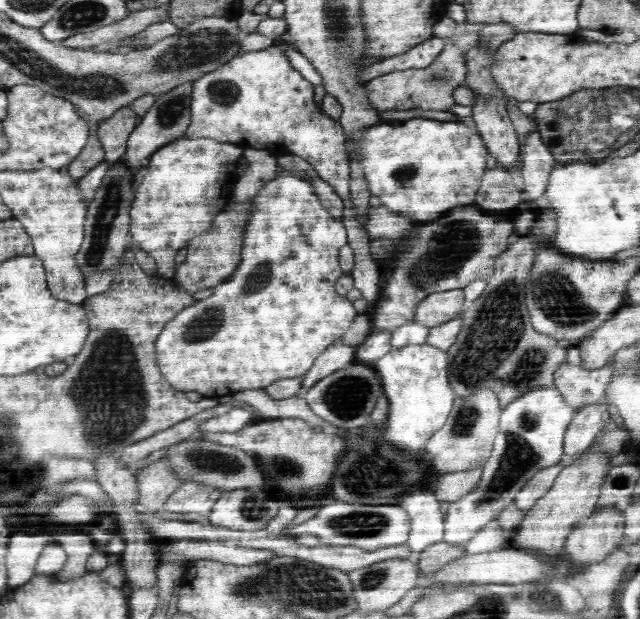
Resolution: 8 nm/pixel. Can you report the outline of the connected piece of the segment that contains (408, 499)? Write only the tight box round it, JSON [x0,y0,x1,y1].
[399,490,444,553]

